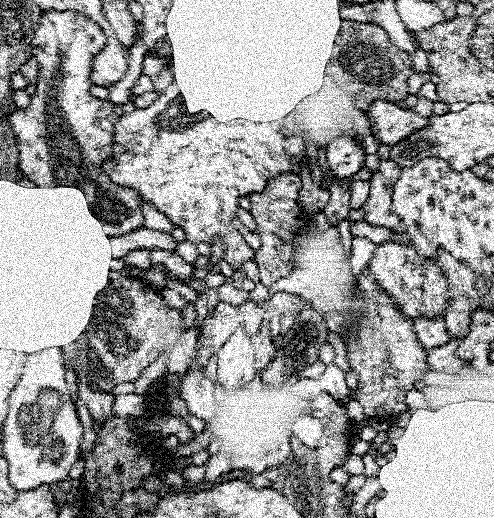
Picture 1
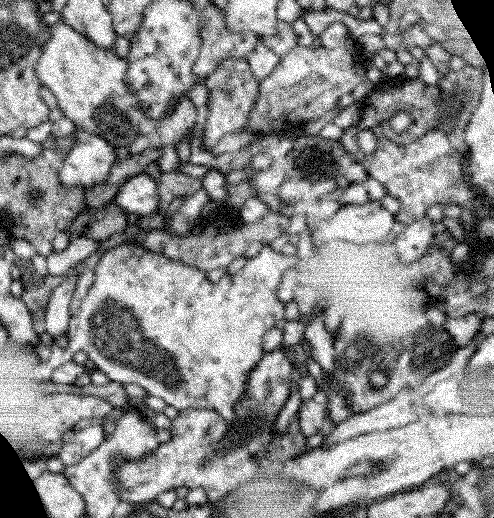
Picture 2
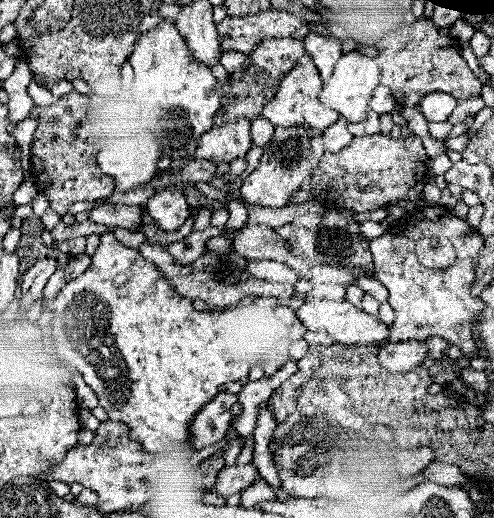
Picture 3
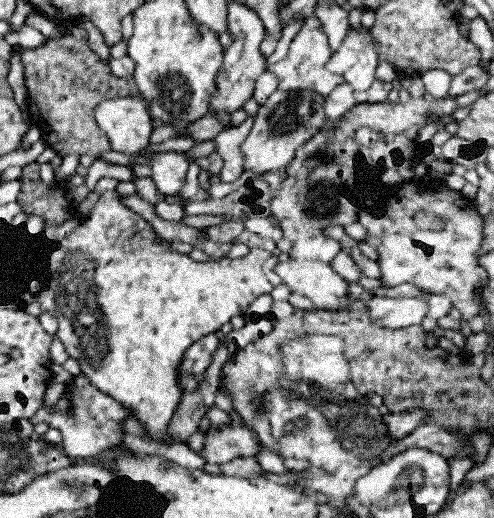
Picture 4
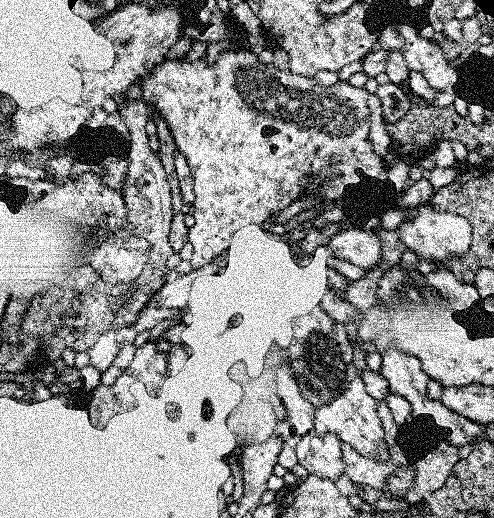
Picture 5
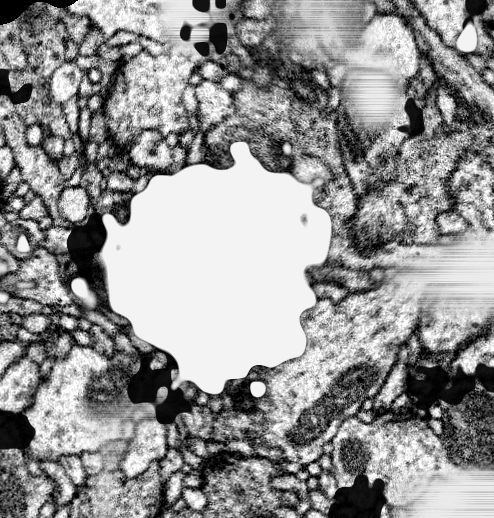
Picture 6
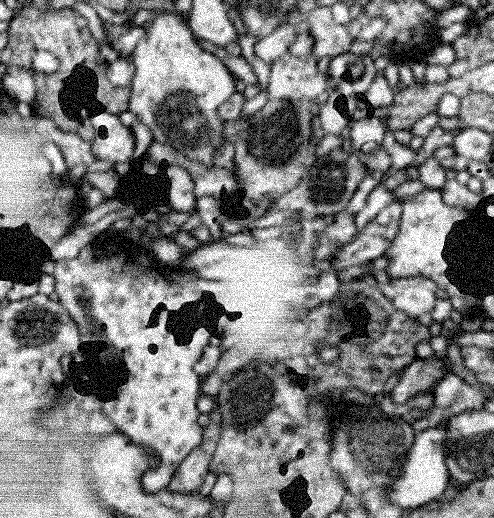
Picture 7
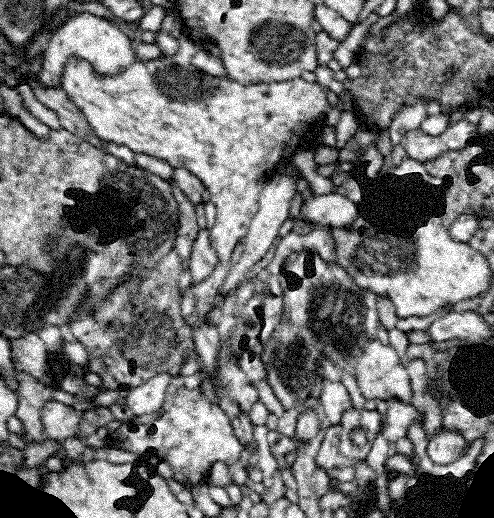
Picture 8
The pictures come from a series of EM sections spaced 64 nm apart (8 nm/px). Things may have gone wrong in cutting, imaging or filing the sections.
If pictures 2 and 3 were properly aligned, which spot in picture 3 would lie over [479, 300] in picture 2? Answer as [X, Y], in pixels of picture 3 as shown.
[429, 444]

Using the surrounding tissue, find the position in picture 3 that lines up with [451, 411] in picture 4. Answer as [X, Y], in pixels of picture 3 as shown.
[469, 446]

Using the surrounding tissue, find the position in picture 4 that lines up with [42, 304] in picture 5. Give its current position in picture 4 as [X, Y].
[406, 397]

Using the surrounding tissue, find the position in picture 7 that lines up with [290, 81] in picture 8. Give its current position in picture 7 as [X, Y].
[69, 301]

